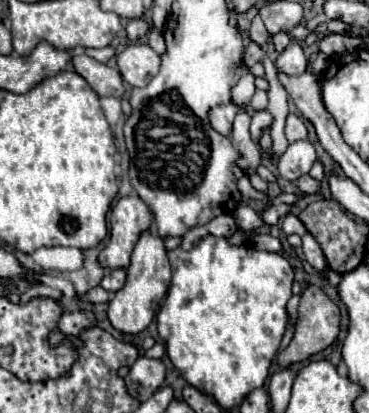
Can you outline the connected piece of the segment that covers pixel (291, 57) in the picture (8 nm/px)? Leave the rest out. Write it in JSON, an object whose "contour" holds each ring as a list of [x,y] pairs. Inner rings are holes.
{"contour":[[[292,40],[292,44],[278,56],[276,60],[276,66],[290,74],[290,76],[296,76],[296,74],[302,74],[306,72],[306,66],[308,66],[308,58],[304,54],[304,48],[298,40]]]}

